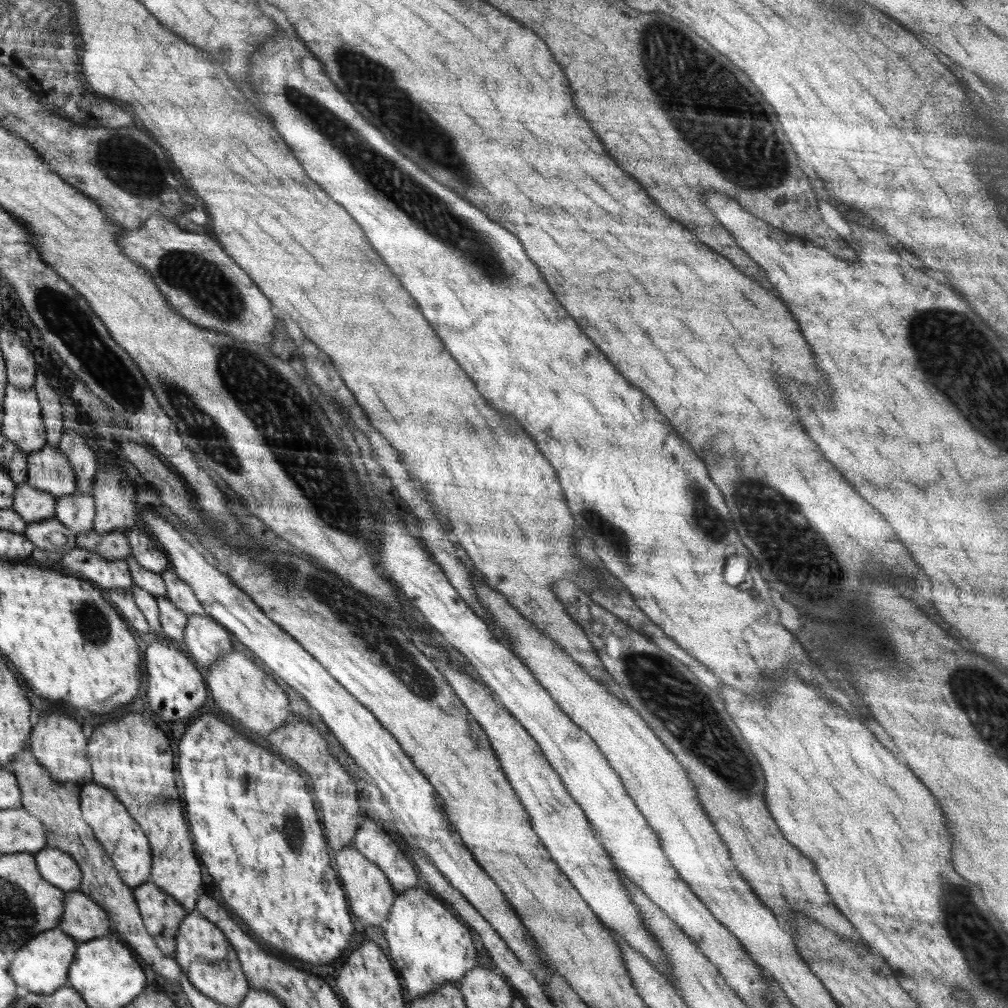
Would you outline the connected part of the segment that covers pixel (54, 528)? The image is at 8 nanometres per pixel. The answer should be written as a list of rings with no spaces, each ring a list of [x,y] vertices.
[[[56,515],[48,520],[28,524],[24,534],[35,548],[44,550],[45,553],[58,552],[62,555],[76,546],[76,536],[58,520]]]

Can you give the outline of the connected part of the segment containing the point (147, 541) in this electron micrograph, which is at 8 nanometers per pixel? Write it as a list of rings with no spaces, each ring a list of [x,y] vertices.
[[[130,528],[126,532],[126,538],[129,539],[132,558],[138,560],[142,568],[162,575],[168,566],[168,558],[150,538],[150,534],[144,528]]]

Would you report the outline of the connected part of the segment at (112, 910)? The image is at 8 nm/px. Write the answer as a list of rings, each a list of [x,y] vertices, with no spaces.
[[[24,750],[13,762],[10,762],[9,768],[16,776],[18,788],[21,790],[21,806],[30,814],[41,819],[42,826],[48,832],[46,843],[50,847],[66,851],[77,860],[78,866],[82,872],[82,882],[79,892],[89,896],[94,902],[100,904],[109,915],[110,922],[113,923],[115,936],[122,938],[156,974],[160,974],[166,982],[178,984],[180,986],[181,968],[172,957],[166,956],[158,947],[156,940],[148,932],[140,911],[133,895],[133,889],[122,882],[121,875],[118,874],[114,862],[110,860],[105,847],[98,842],[97,837],[88,823],[82,818],[81,810],[81,792],[72,784],[58,784],[46,770],[42,770],[38,758],[30,754],[30,750]]]

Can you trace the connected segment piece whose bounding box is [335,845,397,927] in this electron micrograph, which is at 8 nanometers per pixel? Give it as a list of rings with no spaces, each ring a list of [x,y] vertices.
[[[344,846],[340,852],[335,853],[336,866],[338,866],[338,876],[341,884],[344,886],[344,893],[348,896],[352,912],[362,922],[368,922],[372,926],[382,926],[390,914],[390,908],[396,900],[397,892],[393,885],[389,883],[386,874],[368,858],[364,858],[356,848]]]

